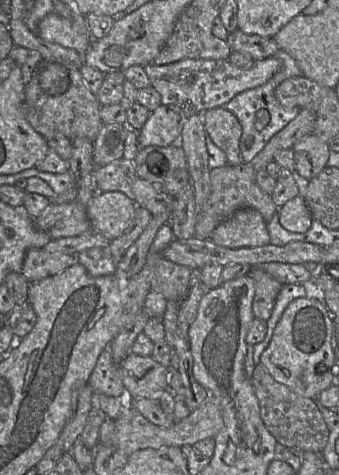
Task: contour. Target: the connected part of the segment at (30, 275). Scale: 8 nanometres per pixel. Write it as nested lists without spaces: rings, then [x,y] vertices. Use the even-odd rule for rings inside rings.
[[[31,248],[26,252],[21,273],[31,283],[58,275],[75,264],[77,255],[50,253],[44,248]]]

